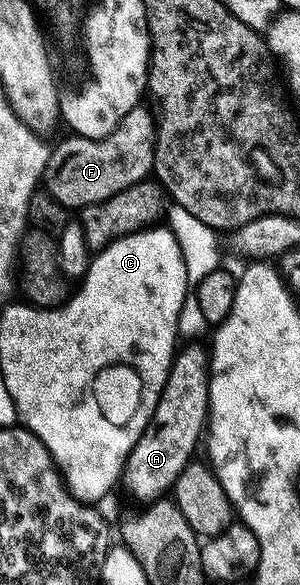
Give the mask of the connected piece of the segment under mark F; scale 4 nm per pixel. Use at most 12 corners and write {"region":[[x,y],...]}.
{"region":[[141,104],[106,138],[51,147],[43,185],[83,208],[152,174],[157,119]]}

